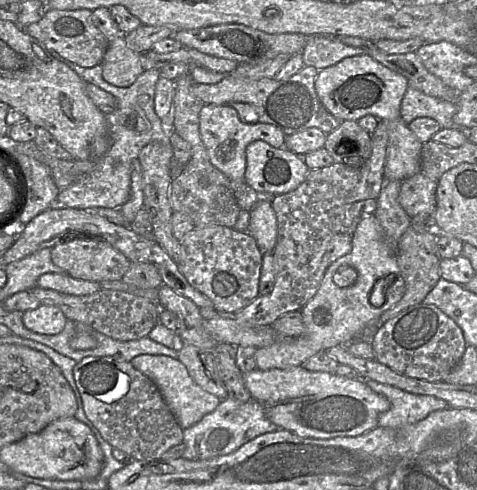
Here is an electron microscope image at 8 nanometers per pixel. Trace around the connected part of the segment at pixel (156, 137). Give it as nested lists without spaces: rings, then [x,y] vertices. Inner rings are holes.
[[[49,50],[49,52],[52,57],[76,72],[86,83],[98,86],[117,100],[116,109],[106,115],[110,136],[107,153],[94,165],[91,172],[67,188],[60,190],[56,205],[74,209],[121,208],[130,196],[131,162],[138,158],[141,149],[152,141],[169,144],[170,131],[163,125],[154,109],[155,89],[156,83],[161,77],[160,70],[145,70],[131,86],[123,88],[113,86],[103,79],[100,64],[91,68],[84,68],[66,60],[53,50]],[[140,95],[148,95],[149,100],[144,104],[139,104]],[[128,119],[131,119],[130,124]],[[134,121],[136,122],[135,126]]]

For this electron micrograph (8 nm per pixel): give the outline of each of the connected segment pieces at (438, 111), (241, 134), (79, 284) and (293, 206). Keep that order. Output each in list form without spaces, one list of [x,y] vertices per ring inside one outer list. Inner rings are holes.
[[[408,87],[401,103],[401,117],[408,125],[420,117],[435,120],[441,129],[454,129],[456,106],[450,102],[428,96],[418,89]]]
[[[205,104],[199,114],[199,132],[211,163],[230,180],[245,181],[246,148],[254,141],[260,140],[275,148],[285,148],[286,135],[276,126],[267,123],[248,124],[240,120],[238,112],[231,106]]]
[[[45,273],[37,281],[36,286],[55,290],[62,295],[85,296],[101,289],[99,282],[76,279],[66,273]]]
[[[378,121],[375,131],[370,134],[371,155],[359,168],[333,163],[330,166],[310,170],[306,179],[293,191],[277,195],[272,199],[272,207],[277,216],[278,240],[273,255],[276,262],[276,279],[272,291],[260,294],[250,304],[236,313],[236,321],[247,327],[272,325],[282,315],[301,311],[315,296],[327,268],[338,258],[352,249],[352,238],[359,222],[373,215],[377,199],[386,183],[384,166],[388,147],[388,133],[385,124]]]

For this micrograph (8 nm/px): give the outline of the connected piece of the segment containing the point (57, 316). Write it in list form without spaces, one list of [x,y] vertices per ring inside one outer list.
[[[41,304],[35,309],[23,312],[22,321],[33,332],[56,335],[64,329],[67,318],[58,305]]]

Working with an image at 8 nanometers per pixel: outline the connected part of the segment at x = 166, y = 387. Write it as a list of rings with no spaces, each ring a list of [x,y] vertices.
[[[142,354],[134,357],[130,362],[157,386],[167,407],[183,430],[199,422],[220,404],[219,398],[195,383],[186,367],[178,359],[166,355]]]

